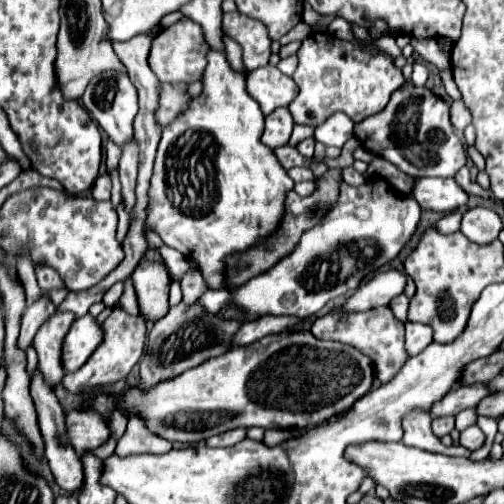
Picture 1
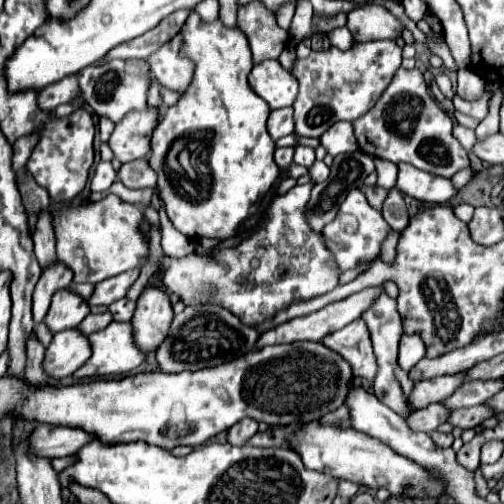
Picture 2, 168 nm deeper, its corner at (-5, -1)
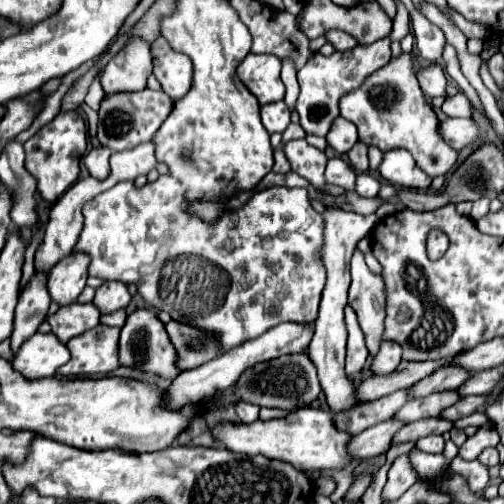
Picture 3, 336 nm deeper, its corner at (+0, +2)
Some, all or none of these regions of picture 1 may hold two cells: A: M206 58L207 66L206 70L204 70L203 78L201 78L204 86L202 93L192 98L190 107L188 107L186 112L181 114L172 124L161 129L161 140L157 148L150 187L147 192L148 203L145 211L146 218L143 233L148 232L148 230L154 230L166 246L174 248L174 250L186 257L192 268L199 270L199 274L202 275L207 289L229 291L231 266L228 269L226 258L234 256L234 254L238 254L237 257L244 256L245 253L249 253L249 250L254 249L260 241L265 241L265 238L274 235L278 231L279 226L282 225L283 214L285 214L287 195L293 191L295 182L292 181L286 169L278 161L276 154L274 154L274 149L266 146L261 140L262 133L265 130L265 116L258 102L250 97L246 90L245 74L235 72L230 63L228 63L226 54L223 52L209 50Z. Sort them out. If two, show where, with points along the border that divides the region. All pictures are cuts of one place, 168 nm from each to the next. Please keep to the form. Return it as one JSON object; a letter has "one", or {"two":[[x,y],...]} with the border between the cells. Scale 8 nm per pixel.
{"A":"one"}

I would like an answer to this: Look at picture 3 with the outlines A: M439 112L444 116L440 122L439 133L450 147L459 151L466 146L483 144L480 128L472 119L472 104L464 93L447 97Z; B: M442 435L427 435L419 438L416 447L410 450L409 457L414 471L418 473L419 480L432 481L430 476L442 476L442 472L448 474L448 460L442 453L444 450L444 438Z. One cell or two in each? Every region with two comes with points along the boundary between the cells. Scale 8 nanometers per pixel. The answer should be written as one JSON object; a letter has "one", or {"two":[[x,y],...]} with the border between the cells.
{"A":{"two":[[444,117],[461,116],[471,119]]},"B":{"two":[[416,447],[432,453],[441,453]]}}

